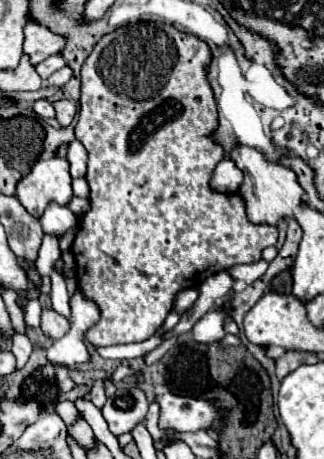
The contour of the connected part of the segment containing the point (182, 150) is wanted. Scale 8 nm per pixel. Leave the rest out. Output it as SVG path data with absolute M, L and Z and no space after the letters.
M133 23L119 27L117 31L101 37L101 41L95 45L93 53L85 59L83 69L81 69L81 109L79 109L79 121L75 125L75 139L83 143L83 147L89 153L89 163L87 163L87 183L91 189L89 195L89 211L83 213L75 241L71 245L71 251L75 255L77 263L77 285L81 293L95 301L101 317L99 321L87 331L87 341L93 345L119 345L119 343L137 343L147 337L151 337L161 323L165 321L167 313L173 309L173 299L175 293L185 289L185 287L197 287L201 281L211 277L213 273L219 273L223 269L229 269L239 263L255 263L261 259L261 251L269 245L277 243L277 227L271 225L255 225L247 219L245 213L245 201L241 193L219 193L211 187L211 177L221 159L225 159L223 147L215 141L215 129L219 125L219 115L217 115L217 105L215 105L215 95L213 89L207 81L207 69L211 65L211 49L205 41L201 41L195 35L183 33L175 29L173 25L167 23Z

